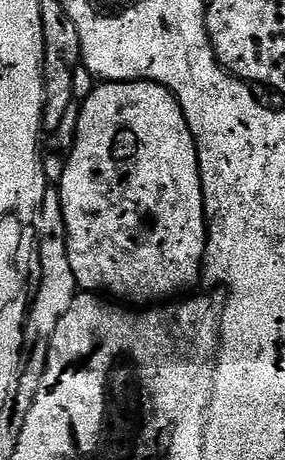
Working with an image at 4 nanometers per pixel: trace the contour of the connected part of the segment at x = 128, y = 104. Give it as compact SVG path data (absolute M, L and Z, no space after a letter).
M105 82L93 85L88 98L79 103L80 115L76 118L76 139L72 142L72 151L64 162L64 171L60 174L58 193L61 200L61 212L64 217L64 242L68 247L70 268L74 272L77 287L84 292L105 290L116 300L129 298L132 304L156 304L159 298L171 299L187 282L192 282L202 270L204 249L208 246L208 227L204 216L204 193L200 183L200 165L196 155L196 140L186 124L186 116L167 86L158 82Z

